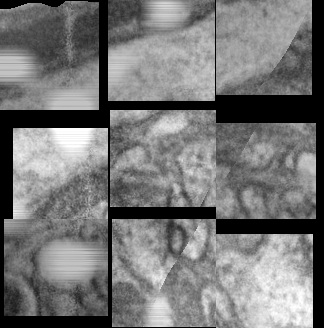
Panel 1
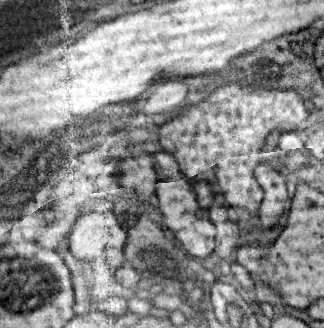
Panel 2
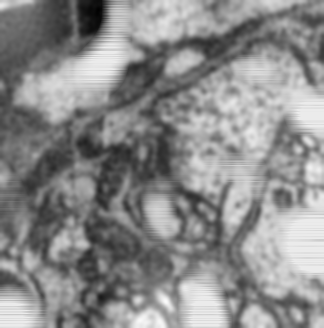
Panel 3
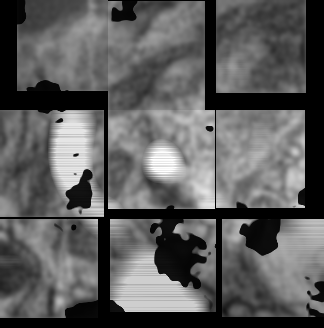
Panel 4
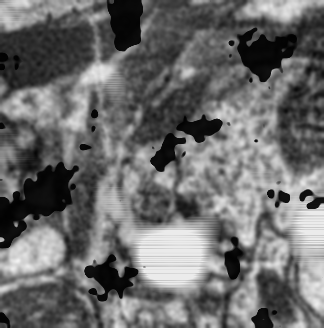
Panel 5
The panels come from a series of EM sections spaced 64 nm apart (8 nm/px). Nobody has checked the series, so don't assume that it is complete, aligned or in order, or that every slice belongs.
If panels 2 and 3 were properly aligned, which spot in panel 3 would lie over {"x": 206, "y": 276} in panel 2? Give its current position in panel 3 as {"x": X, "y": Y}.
{"x": 172, "y": 262}

